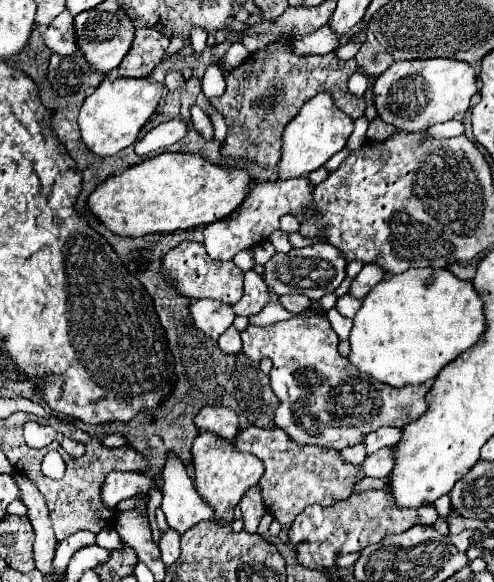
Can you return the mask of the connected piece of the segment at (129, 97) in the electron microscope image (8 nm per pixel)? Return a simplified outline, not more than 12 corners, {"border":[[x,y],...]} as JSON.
{"border":[[104,79],[78,125],[100,157],[136,143],[162,85]]}

